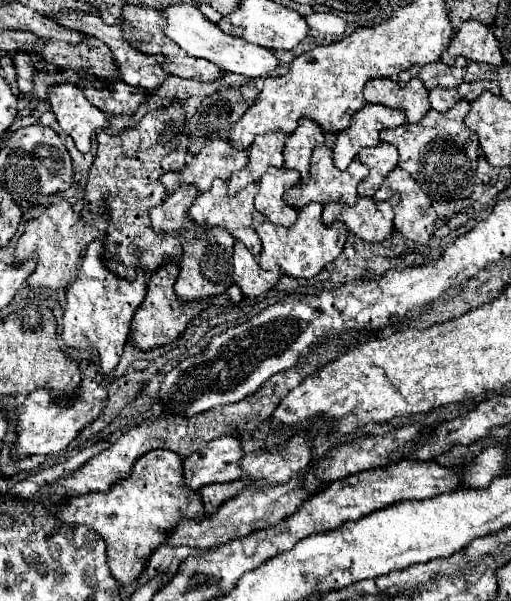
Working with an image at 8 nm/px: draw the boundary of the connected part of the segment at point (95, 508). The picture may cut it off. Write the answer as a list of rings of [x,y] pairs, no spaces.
[[[150,450],[142,454],[130,472],[130,478],[118,480],[112,490],[108,492],[88,492],[84,496],[84,504],[72,504],[74,498],[66,498],[62,504],[58,504],[56,516],[62,522],[72,522],[72,524],[84,524],[94,528],[106,542],[106,556],[108,556],[108,568],[112,576],[120,584],[130,584],[134,582],[140,572],[144,570],[148,556],[162,544],[164,532],[178,522],[178,518],[198,518],[198,514],[206,514],[202,510],[202,502],[198,502],[198,492],[186,490],[182,486],[182,458],[176,452],[170,450]]]

